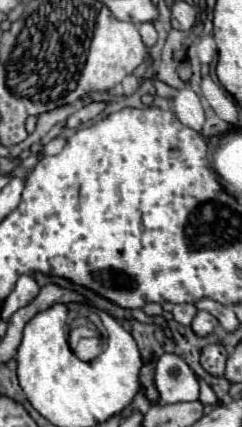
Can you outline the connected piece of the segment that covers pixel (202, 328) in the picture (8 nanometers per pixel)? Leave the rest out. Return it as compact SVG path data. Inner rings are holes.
M198 311L198 315L194 317L192 321L192 329L196 335L204 337L204 335L210 335L214 329L216 329L218 321L208 313L208 311Z

